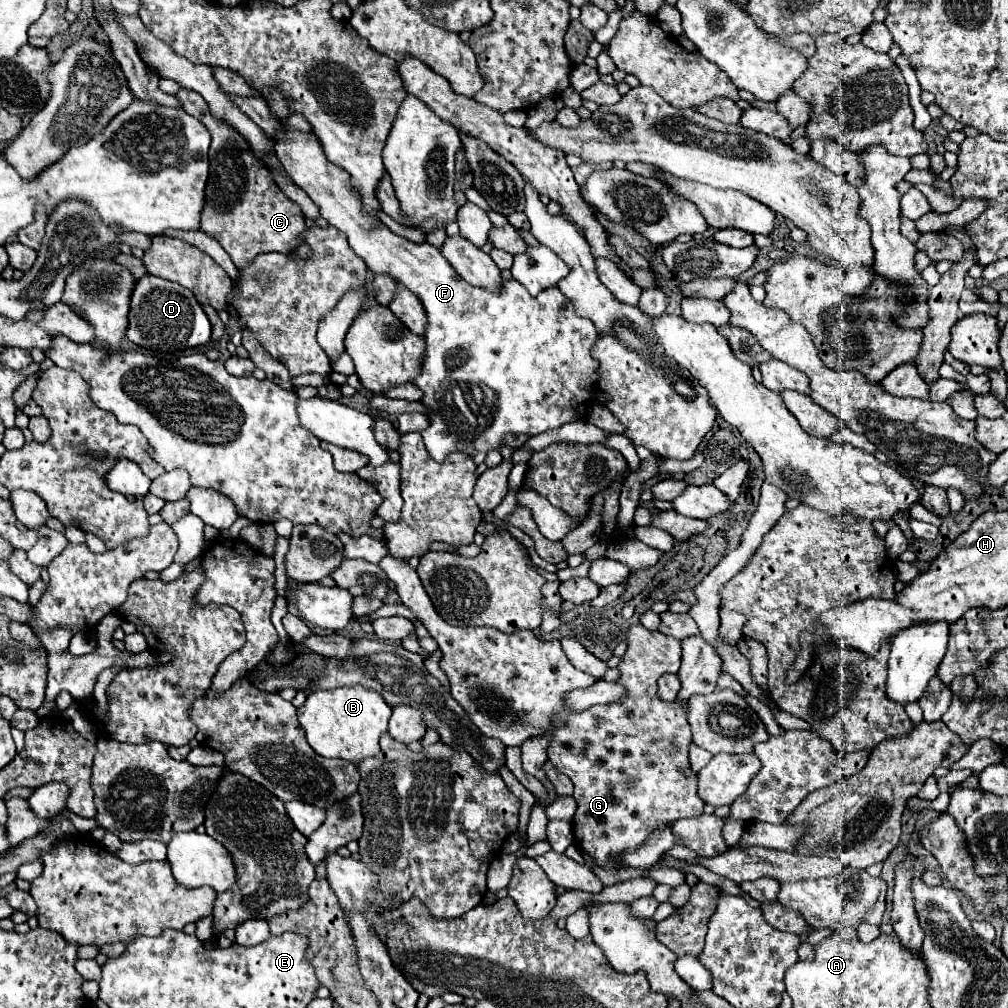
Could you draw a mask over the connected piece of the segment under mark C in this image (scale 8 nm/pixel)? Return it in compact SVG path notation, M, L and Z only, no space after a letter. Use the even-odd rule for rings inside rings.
M180 89L176 99L180 99L184 111L202 121L212 135L210 177L206 183L206 203L202 209L200 231L214 237L238 269L252 263L260 253L276 251L286 255L294 251L302 241L302 233L308 229L300 207L274 183L270 171L254 157L246 139L228 123L210 115L202 95L190 89Z

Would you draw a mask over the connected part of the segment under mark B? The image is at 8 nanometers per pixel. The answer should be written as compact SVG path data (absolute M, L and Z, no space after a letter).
M362 685L310 691L306 703L298 709L298 721L306 731L310 747L322 757L338 757L352 763L360 763L362 759L380 753L378 739L386 731L390 715L392 707L382 699L382 695Z

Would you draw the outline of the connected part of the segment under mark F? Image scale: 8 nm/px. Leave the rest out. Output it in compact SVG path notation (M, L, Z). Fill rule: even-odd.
M274 91L268 99L270 111L284 123L284 129L276 135L276 155L282 161L290 179L308 193L308 197L320 207L320 215L348 237L350 247L374 273L386 273L402 281L412 293L422 301L428 323L424 329L426 351L422 355L420 375L414 377L414 385L424 393L422 405L428 409L430 427L422 431L424 445L428 453L442 461L446 455L460 451L464 455L476 457L478 453L500 451L504 447L506 435L540 435L544 431L556 429L572 419L586 419L592 403L590 389L596 385L598 361L590 355L598 331L590 319L576 315L574 303L562 295L558 287L542 291L538 297L530 297L522 283L516 279L504 281L500 291L486 291L484 287L474 287L460 279L454 267L442 257L440 249L422 243L416 245L404 237L394 235L378 219L366 219L360 213L360 195L350 185L350 175L338 165L324 157L320 141L314 133L298 133L286 125L290 115L286 101Z

